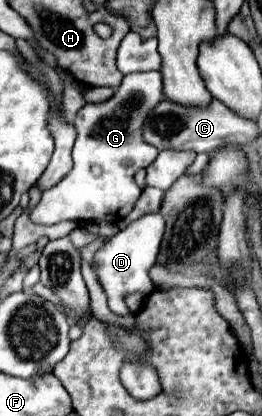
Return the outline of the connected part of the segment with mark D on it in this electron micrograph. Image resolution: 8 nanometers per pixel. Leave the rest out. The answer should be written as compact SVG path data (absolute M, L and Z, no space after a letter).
M145 214L139 220L131 222L125 230L115 234L111 240L105 240L105 244L95 254L97 276L99 276L99 282L101 282L107 298L109 298L109 310L113 314L133 316L131 310L125 306L123 298L131 292L143 292L143 294L153 292L155 286L153 286L147 272L155 264L155 258L159 254L163 230L165 230L165 222L163 222L161 214Z

